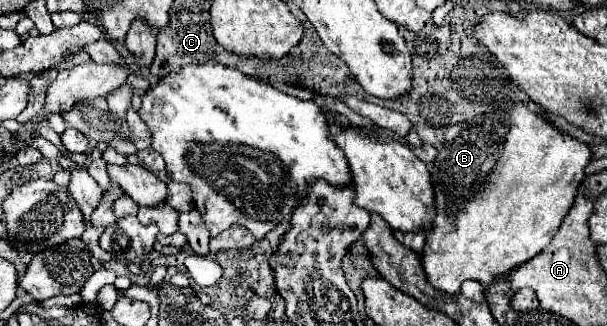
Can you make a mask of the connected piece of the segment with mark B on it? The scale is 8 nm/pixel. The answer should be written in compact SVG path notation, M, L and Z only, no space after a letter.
M516 104L510 110L480 114L468 122L450 126L444 146L432 162L436 220L434 228L426 234L422 256L422 268L428 282L446 294L460 294L460 284L464 280L476 280L488 286L496 278L510 274L514 268L534 258L558 232L574 202L574 190L584 178L588 162L590 148L584 142L560 132L550 122L544 122L524 104Z

